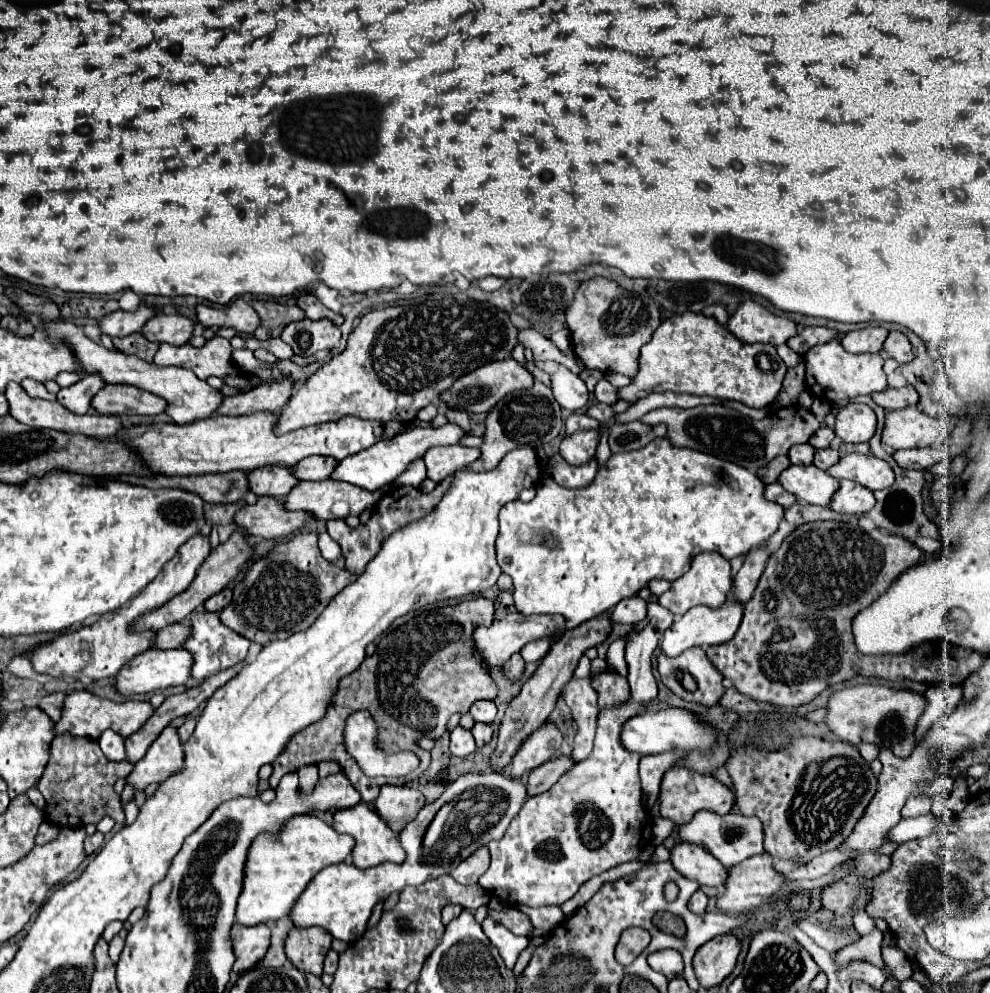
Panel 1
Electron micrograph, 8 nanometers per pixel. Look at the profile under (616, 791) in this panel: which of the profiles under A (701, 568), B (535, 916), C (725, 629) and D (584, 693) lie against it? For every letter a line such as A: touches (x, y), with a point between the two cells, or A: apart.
A: touches (666, 608)
B: touches (536, 906)
C: touches (663, 634)
D: touches (593, 740)

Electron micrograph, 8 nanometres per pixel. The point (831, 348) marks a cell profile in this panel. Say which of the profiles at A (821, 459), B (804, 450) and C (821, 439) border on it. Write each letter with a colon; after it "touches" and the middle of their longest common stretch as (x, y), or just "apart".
A: apart
B: apart
C: apart

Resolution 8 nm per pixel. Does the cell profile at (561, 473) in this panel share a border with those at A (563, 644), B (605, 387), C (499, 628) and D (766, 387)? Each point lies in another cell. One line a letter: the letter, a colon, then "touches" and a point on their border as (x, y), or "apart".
A: apart
B: apart
C: apart
D: apart

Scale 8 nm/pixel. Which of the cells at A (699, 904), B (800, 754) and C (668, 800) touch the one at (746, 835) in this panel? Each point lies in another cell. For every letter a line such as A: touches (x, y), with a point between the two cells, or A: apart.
A: apart
B: touches (762, 826)
C: touches (706, 810)

